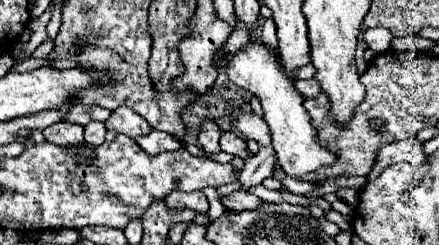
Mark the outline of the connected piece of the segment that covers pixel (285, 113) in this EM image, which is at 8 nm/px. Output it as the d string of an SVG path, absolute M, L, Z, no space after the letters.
M249 42L243 46L237 54L229 56L221 64L237 86L253 92L257 98L261 98L263 104L263 120L269 124L273 134L273 148L277 155L278 164L291 177L301 177L309 172L331 165L337 158L331 154L331 150L323 150L319 146L315 128L311 126L311 116L303 108L303 96L297 94L289 78L279 66L279 58L273 50L265 48L263 44Z

